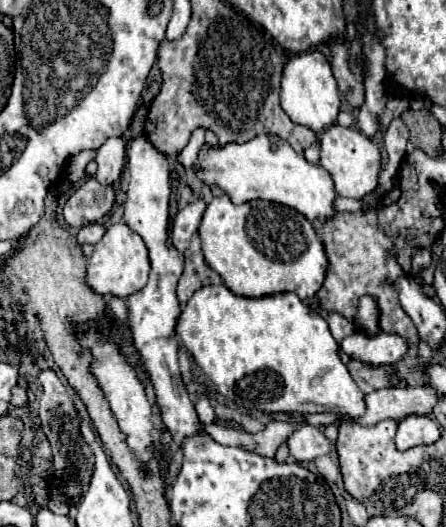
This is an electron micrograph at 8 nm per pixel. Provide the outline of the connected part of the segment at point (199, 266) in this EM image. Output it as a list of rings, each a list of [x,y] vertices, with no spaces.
[[[195,234],[195,238],[191,238],[191,244],[189,248],[185,250],[185,270],[183,270],[183,276],[179,280],[179,286],[177,286],[177,296],[179,296],[179,302],[181,306],[187,304],[187,300],[203,286],[211,284],[213,276],[213,270],[207,266],[207,262],[203,260],[203,252],[201,252],[201,242],[199,242],[199,236]]]

